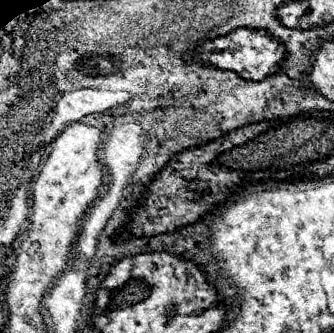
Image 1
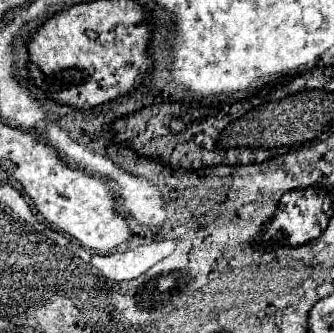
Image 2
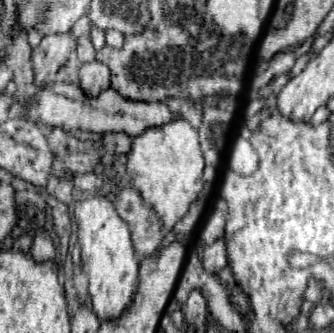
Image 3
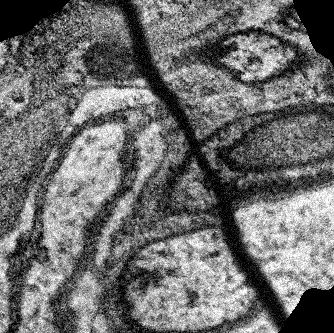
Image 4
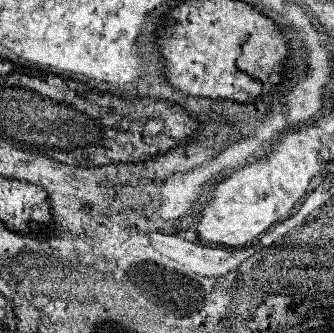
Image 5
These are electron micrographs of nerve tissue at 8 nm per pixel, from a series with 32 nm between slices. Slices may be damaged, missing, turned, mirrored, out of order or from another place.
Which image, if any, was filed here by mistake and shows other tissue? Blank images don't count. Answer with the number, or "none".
3

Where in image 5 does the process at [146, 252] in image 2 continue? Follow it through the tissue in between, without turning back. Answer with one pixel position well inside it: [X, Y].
[211, 262]

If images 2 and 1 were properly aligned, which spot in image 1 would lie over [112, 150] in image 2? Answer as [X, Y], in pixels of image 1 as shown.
[129, 209]

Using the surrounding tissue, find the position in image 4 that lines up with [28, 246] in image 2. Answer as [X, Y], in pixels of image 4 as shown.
[15, 171]

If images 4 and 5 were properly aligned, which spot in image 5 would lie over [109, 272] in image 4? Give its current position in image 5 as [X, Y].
[276, 111]

